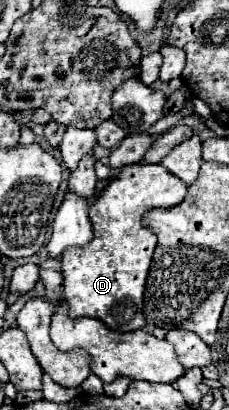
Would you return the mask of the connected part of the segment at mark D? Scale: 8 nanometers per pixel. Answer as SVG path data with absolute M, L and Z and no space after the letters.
M160 164L122 166L90 206L94 238L84 248L66 250L62 256L64 298L68 298L68 316L90 316L102 320L108 328L130 332L144 328L142 298L156 248L156 234L140 226L144 212L152 208L170 208L184 200L186 184L168 174Z

